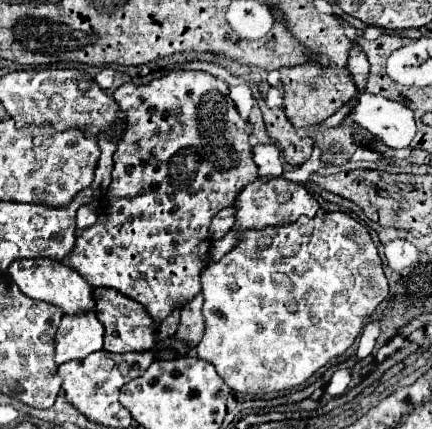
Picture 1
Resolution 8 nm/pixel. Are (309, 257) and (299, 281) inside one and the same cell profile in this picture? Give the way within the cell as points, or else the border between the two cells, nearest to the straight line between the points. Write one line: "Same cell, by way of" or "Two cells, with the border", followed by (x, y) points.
Same cell, by way of (315, 274)

